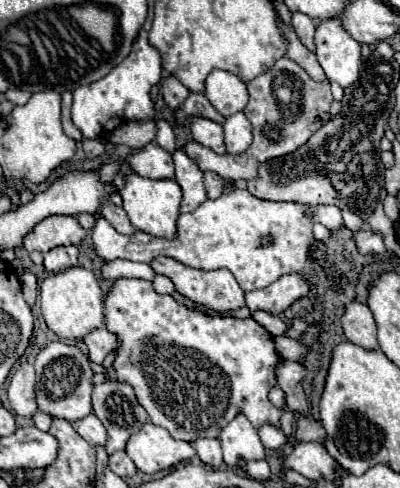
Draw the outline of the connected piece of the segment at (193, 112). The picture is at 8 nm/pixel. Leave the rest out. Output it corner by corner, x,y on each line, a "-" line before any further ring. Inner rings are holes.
190,92
190,96
182,102
180,110
176,112
180,118
192,118
192,116
202,116
208,120
214,120
218,124
222,124
226,118
214,110
214,106
208,102
208,98
204,94
194,94

